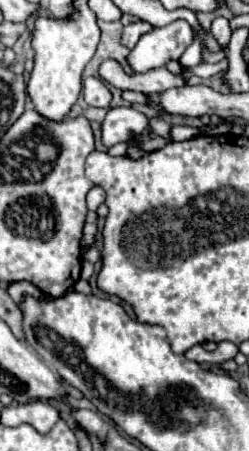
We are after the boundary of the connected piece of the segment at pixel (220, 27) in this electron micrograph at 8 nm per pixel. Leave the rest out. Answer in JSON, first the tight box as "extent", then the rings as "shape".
{"extent":[212,18,232,46],"shape":[[[216,18],[212,22],[212,36],[218,40],[220,46],[226,46],[230,42],[230,36],[232,36],[232,30],[230,30],[230,24],[226,18]]]}

